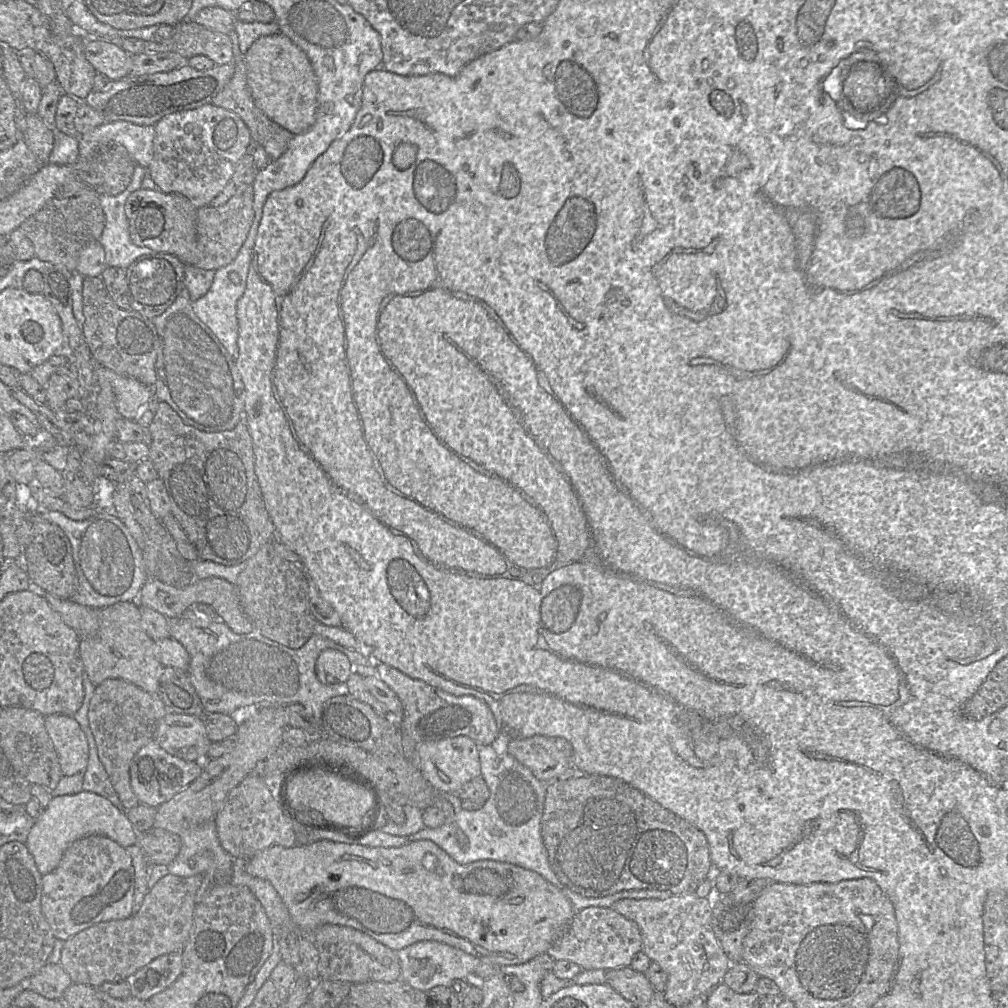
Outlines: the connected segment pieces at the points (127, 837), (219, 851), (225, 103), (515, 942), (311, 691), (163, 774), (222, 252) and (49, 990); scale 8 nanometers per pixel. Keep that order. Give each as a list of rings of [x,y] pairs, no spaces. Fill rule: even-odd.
[[[81,791],[73,795],[53,797],[43,814],[34,822],[26,846],[42,875],[52,872],[59,864],[65,850],[76,840],[89,835],[102,835],[123,848],[138,844],[139,836],[126,812],[119,811],[106,798]]]
[[[215,820],[203,823],[197,828],[186,831],[179,836],[182,844],[178,855],[167,866],[153,865],[151,867],[147,880],[147,890],[150,890],[161,877],[168,873],[181,877],[191,877],[200,874],[202,882],[195,895],[195,903],[197,904],[213,886],[231,882],[233,857],[220,844]]]
[[[244,58],[233,60],[234,73],[226,86],[213,98],[211,104],[225,108],[238,115],[248,127],[251,135],[251,142],[263,147],[271,160],[278,159],[287,149],[293,134],[269,119],[255,104],[247,83],[247,72]]]
[[[324,839],[306,845],[296,844],[293,847],[271,846],[249,858],[245,864],[245,871],[252,876],[269,881],[281,897],[292,921],[306,932],[314,932],[316,928],[323,924],[349,926],[370,935],[378,942],[395,951],[419,941],[434,940],[458,948],[477,957],[480,961],[491,962],[497,966],[523,964],[542,953],[546,953],[553,943],[567,930],[576,913],[571,901],[565,896],[562,889],[547,881],[537,872],[494,860],[478,860],[461,865],[436,843],[428,839],[415,840],[401,847],[390,848],[338,843]]]
[[[193,607],[185,610],[179,617],[169,619],[169,631],[170,637],[180,642],[189,653],[190,665],[187,674],[205,713],[221,713],[240,718],[242,711],[262,701],[280,705],[298,703],[305,708],[309,717],[313,718],[321,731],[322,710],[325,702],[335,696],[348,695],[349,692],[346,682],[325,685],[319,681],[315,672],[319,654],[325,649],[336,649],[347,656],[353,668],[370,665],[370,658],[363,652],[362,647],[360,651],[352,650],[314,634],[302,647],[292,649],[264,637],[257,629],[246,634],[234,633],[224,621],[198,614]]]
[[[152,740],[137,752],[131,763],[131,788],[140,804],[157,808],[186,788],[202,773],[202,770],[202,762],[186,761],[171,755]],[[139,758],[141,758],[140,762]]]
[[[242,185],[223,205],[203,206],[197,209],[196,247],[192,266],[205,270],[214,270],[230,264],[237,256],[247,238],[254,218],[253,187]]]
[[[46,963],[26,981],[26,988],[48,999],[62,999],[65,990],[71,984],[69,974],[59,963]]]

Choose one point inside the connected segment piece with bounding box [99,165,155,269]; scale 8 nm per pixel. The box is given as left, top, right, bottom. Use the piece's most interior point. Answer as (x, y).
(120, 251)

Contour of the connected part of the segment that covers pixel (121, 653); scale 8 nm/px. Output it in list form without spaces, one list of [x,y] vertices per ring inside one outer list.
[[[137,601],[118,602],[100,610],[97,632],[79,641],[84,670],[96,687],[107,679],[122,679],[152,695],[158,695],[159,680],[164,666],[157,658],[155,641],[142,626]]]

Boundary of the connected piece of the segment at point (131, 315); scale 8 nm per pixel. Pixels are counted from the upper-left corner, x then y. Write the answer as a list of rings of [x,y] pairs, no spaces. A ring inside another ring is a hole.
[[[100,276],[84,277],[83,315],[82,333],[96,365],[153,388],[156,382],[155,363],[160,348],[160,336],[151,319],[135,310],[119,308],[111,299]]]

